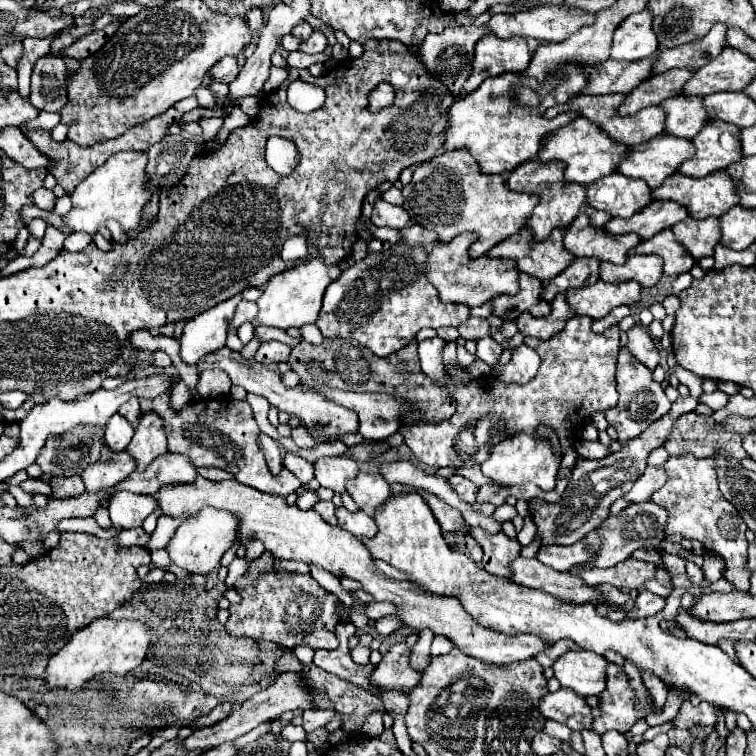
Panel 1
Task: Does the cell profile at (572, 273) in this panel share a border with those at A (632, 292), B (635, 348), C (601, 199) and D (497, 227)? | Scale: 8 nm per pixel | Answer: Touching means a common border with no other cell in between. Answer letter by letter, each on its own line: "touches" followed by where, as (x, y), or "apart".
A: touches (582, 286)
B: apart
C: apart
D: apart

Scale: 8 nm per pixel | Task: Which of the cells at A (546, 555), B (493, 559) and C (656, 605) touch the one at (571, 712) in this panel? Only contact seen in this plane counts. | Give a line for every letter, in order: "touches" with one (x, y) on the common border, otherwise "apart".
A: apart
B: apart
C: apart

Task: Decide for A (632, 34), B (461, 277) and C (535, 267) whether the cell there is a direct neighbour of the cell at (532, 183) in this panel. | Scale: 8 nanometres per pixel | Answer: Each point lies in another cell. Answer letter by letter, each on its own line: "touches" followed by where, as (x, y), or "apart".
A: apart
B: apart
C: touches (545, 238)

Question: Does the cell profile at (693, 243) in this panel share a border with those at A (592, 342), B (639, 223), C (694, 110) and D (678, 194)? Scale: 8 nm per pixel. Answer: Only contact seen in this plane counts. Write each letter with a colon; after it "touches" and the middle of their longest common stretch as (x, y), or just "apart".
A: apart
B: touches (679, 221)
C: apart
D: touches (703, 219)

